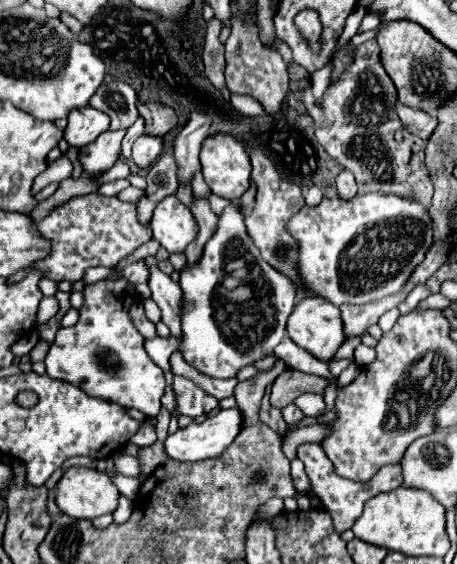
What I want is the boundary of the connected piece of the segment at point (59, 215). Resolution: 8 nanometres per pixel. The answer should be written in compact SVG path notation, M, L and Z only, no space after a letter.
M91 192L87 196L75 196L69 202L55 206L39 224L41 236L51 240L51 254L47 260L39 260L33 268L39 268L47 278L59 282L81 280L83 272L91 266L115 268L117 262L129 256L137 246L151 240L151 226L145 226L137 218L137 204L123 202L117 196L101 196Z

